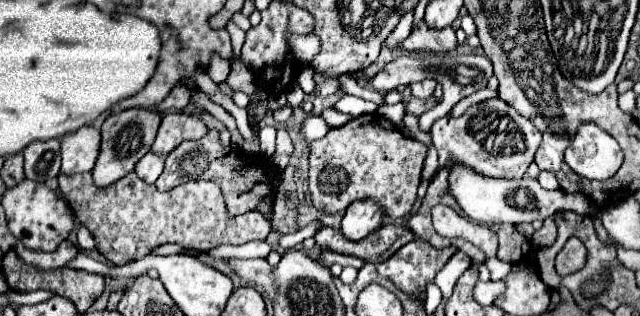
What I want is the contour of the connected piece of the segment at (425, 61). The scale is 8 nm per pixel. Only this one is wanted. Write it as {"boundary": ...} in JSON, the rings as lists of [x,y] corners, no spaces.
{"boundary":[[[417,53],[417,55],[403,55],[403,59],[395,59],[391,61],[383,71],[379,71],[375,77],[369,79],[369,85],[375,87],[375,89],[381,89],[381,87],[399,87],[399,85],[409,85],[409,83],[415,83],[415,81],[421,81],[421,79],[435,79],[435,81],[441,81],[443,85],[443,101],[433,107],[431,111],[423,113],[419,117],[419,127],[423,131],[429,131],[431,125],[445,117],[451,107],[461,101],[463,97],[479,91],[479,89],[485,89],[487,87],[487,81],[493,77],[493,63],[487,59],[487,57],[479,57],[479,55],[455,55],[455,53],[445,53],[445,55],[429,55],[429,53]]]}

